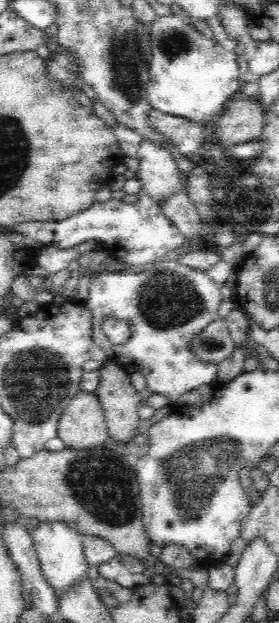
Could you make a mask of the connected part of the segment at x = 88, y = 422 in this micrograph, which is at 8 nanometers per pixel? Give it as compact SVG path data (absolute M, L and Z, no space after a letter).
M78 393L60 417L58 437L66 448L88 449L107 443L105 412L96 393Z

